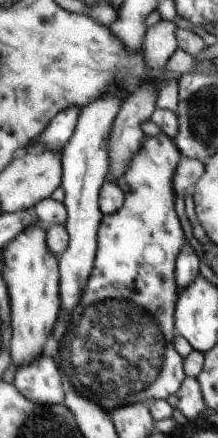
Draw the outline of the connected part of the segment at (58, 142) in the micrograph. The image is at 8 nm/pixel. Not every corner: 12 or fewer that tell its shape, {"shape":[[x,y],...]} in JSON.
{"shape":[[80,110],[56,114],[35,143],[61,151],[75,130]]}

